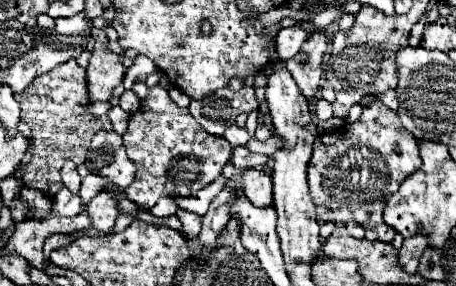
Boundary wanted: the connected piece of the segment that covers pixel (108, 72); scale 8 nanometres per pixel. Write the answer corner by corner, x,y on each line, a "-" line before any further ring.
94,49
88,65
88,93
92,101
108,101
114,87
124,81
126,67
108,49

